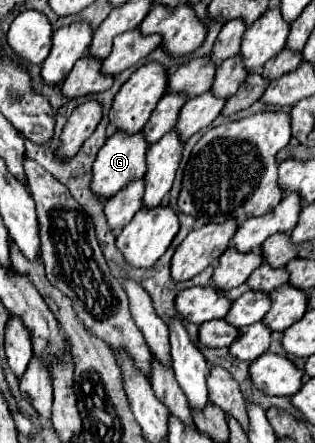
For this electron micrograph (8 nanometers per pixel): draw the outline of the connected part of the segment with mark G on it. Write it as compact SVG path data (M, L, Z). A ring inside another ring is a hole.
M116 131L114 135L110 135L104 143L104 147L98 151L98 157L92 165L92 181L90 181L90 191L100 199L110 199L114 197L116 193L120 193L128 183L136 181L136 179L142 179L144 173L146 173L146 161L144 161L144 155L146 155L146 141L140 133L136 135L124 135L122 131Z

